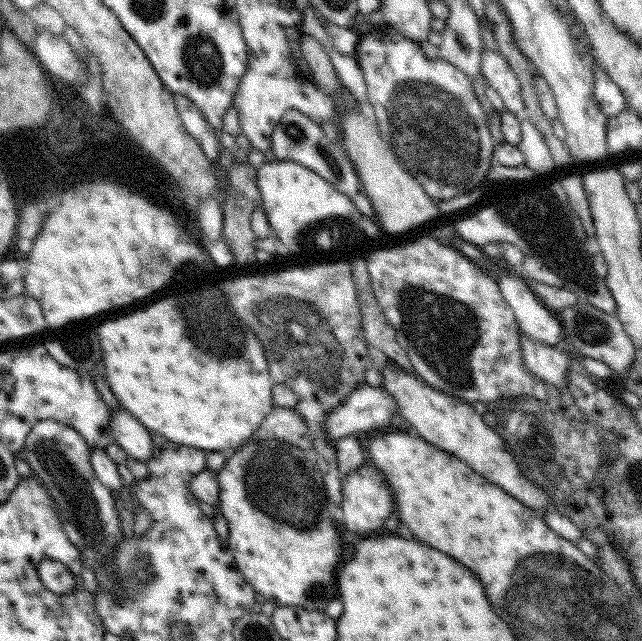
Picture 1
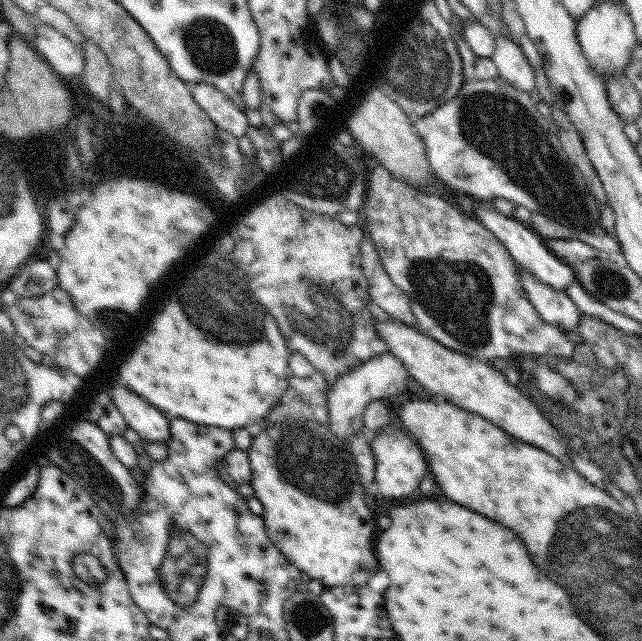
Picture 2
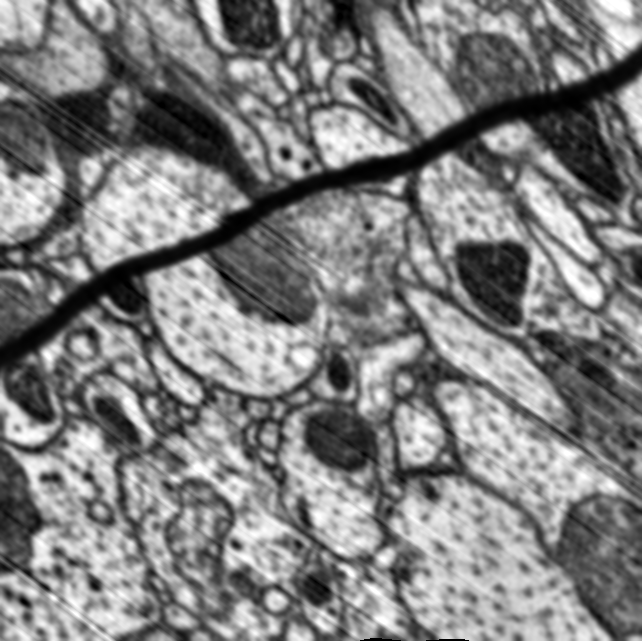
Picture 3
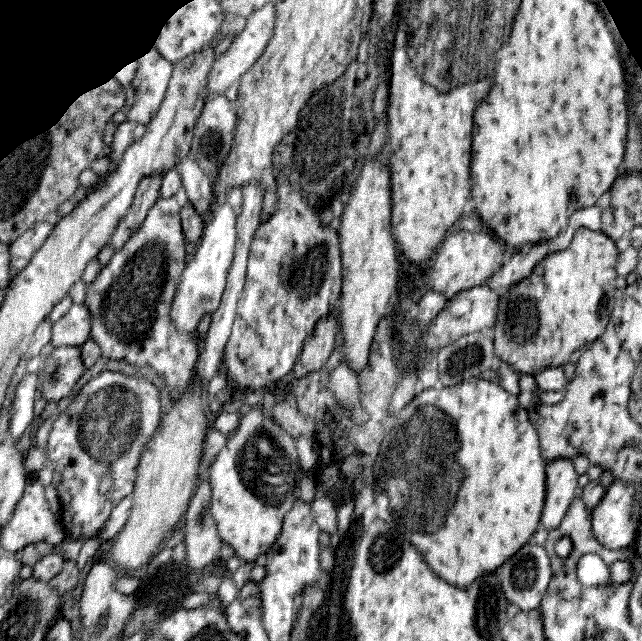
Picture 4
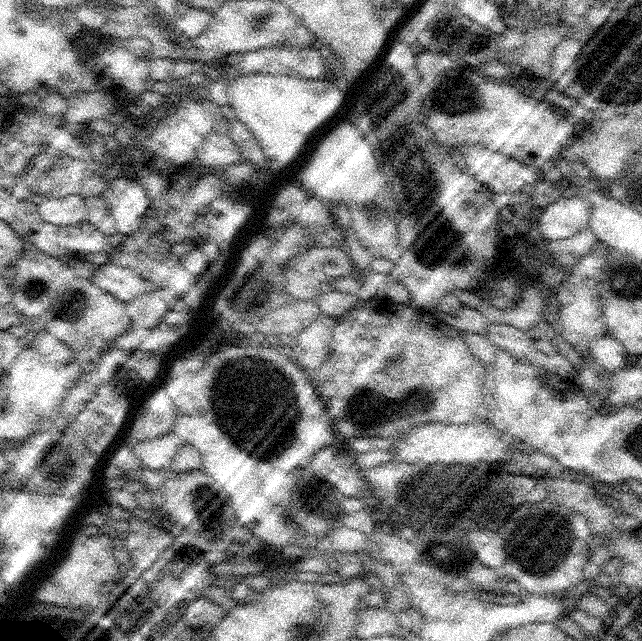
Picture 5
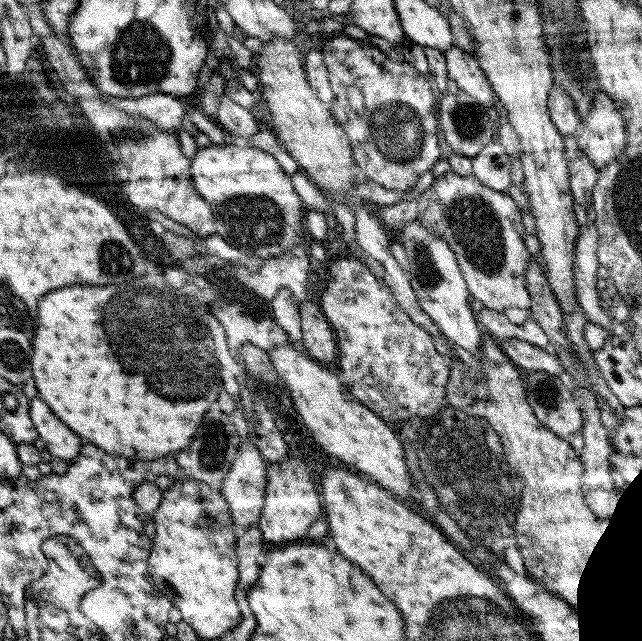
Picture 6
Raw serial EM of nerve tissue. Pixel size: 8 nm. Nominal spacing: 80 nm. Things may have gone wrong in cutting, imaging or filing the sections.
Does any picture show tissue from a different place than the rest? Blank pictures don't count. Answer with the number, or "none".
5

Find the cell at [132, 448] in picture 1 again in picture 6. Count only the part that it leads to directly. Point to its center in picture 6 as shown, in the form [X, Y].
[62, 444]

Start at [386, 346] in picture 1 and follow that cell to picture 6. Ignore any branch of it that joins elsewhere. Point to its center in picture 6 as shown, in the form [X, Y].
[319, 339]

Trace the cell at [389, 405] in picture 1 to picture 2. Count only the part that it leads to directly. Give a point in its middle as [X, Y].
[386, 375]

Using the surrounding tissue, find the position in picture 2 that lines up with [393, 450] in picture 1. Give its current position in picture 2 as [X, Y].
[422, 418]

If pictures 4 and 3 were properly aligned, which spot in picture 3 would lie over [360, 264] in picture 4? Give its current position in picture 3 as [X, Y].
[470, 335]

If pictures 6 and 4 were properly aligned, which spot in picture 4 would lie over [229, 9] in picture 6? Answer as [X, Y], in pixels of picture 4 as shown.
[120, 630]

